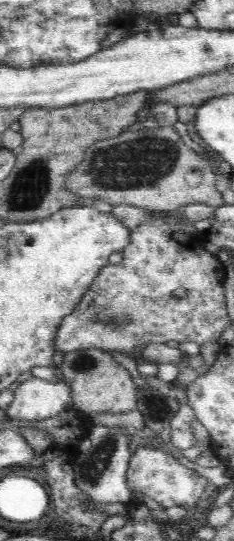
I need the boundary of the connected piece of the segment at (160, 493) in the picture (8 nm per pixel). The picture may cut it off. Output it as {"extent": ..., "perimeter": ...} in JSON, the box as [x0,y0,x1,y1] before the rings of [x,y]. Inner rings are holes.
{"extent":[127,447,209,509],"perimeter":[[[138,447],[129,461],[127,484],[130,491],[135,489],[165,507],[180,505],[186,509],[194,507],[198,499],[202,499],[202,495],[206,493],[208,482],[209,480],[196,470],[185,467],[174,456],[154,447]]]}

